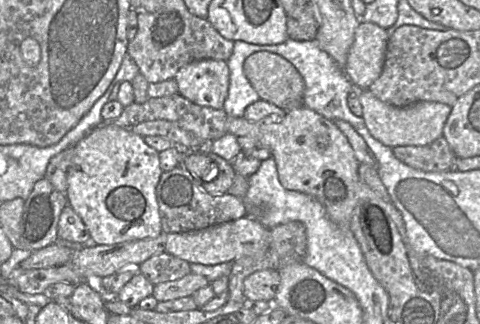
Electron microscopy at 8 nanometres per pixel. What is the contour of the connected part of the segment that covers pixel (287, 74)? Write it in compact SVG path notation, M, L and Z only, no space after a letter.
M256 51L245 59L243 70L261 100L285 110L303 102L303 78L296 67L281 55Z

